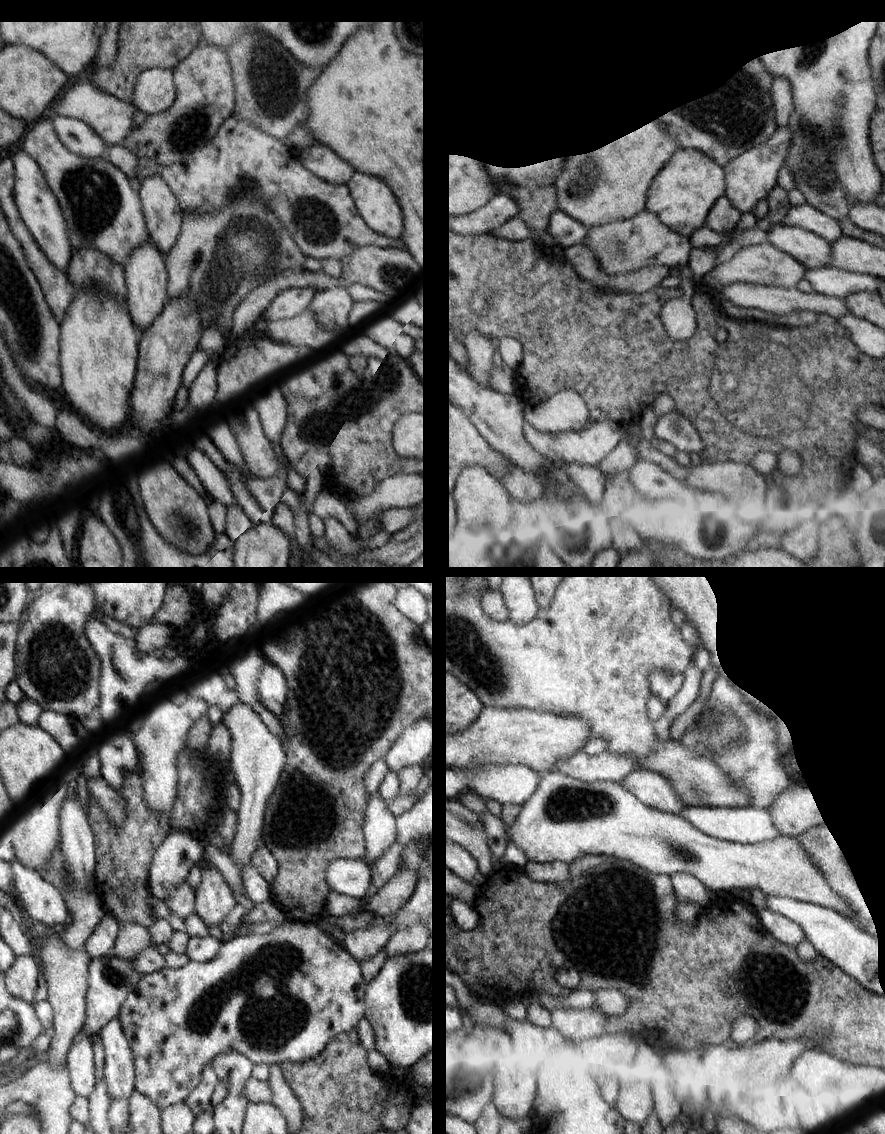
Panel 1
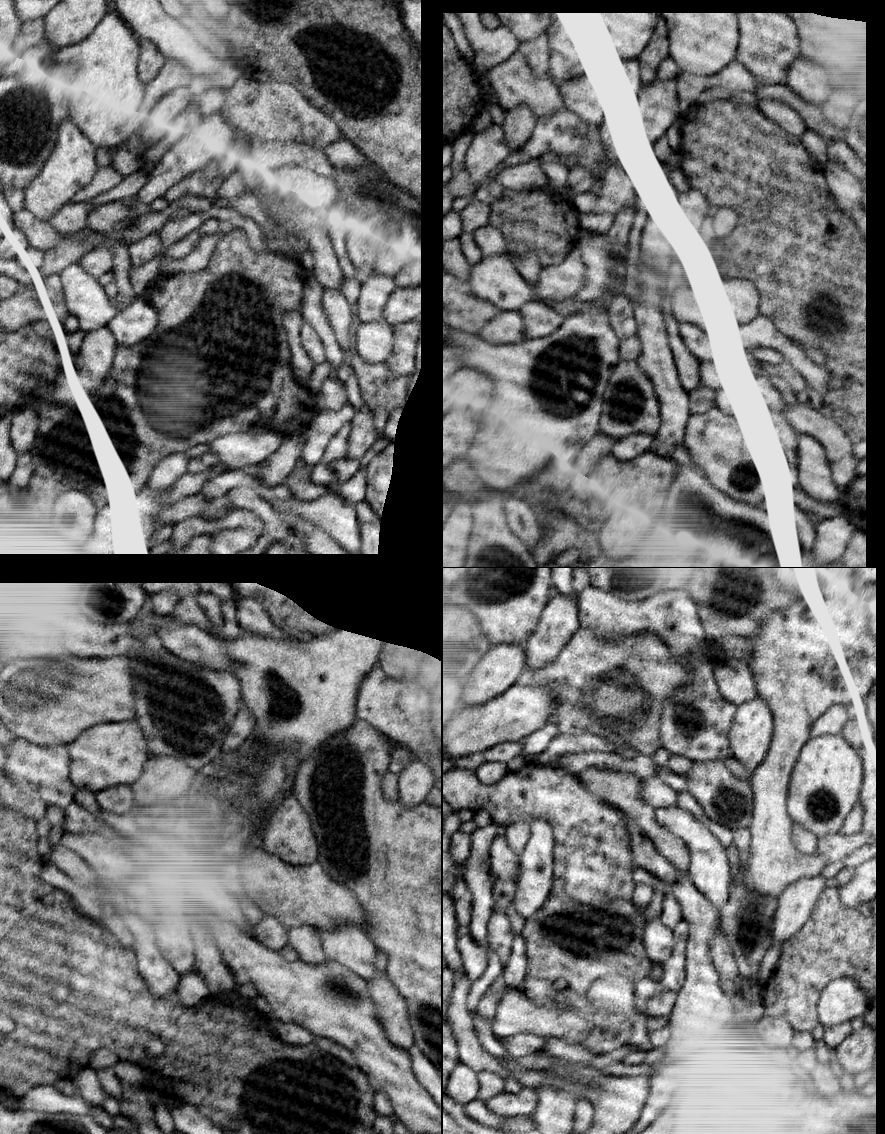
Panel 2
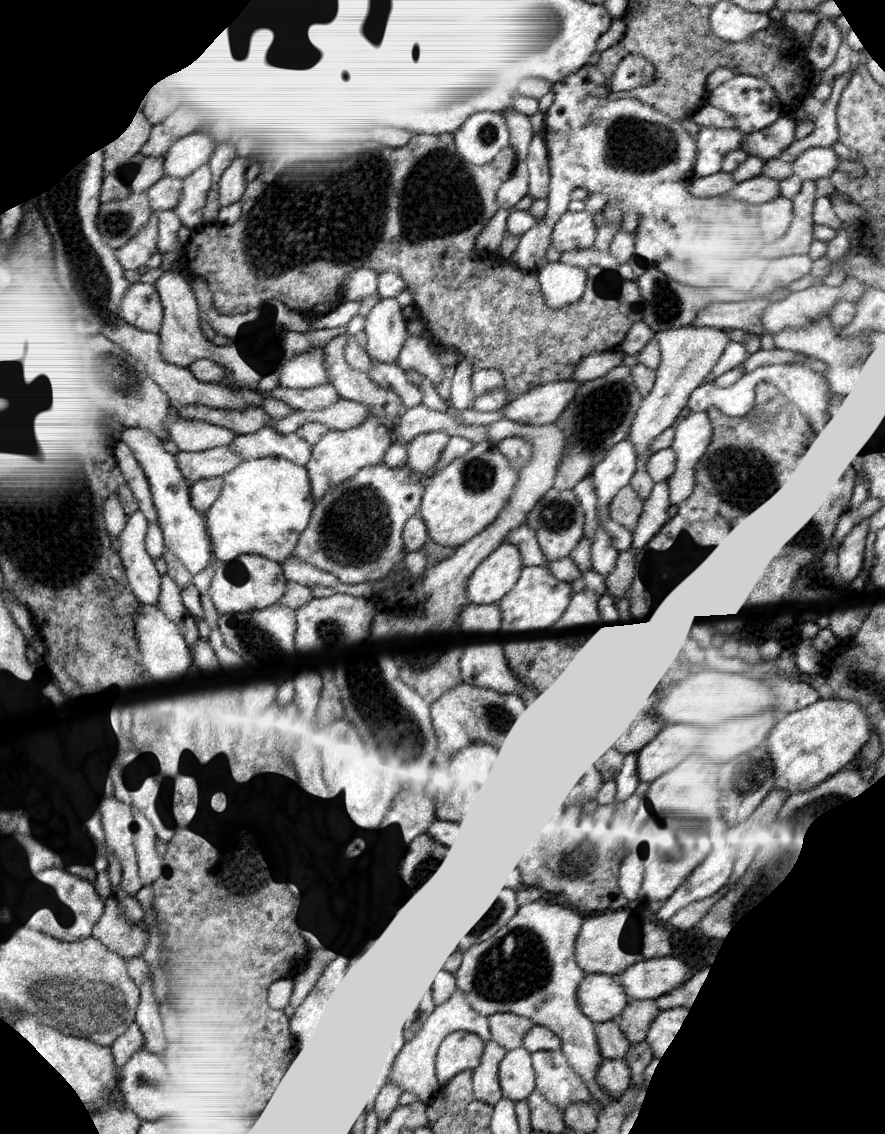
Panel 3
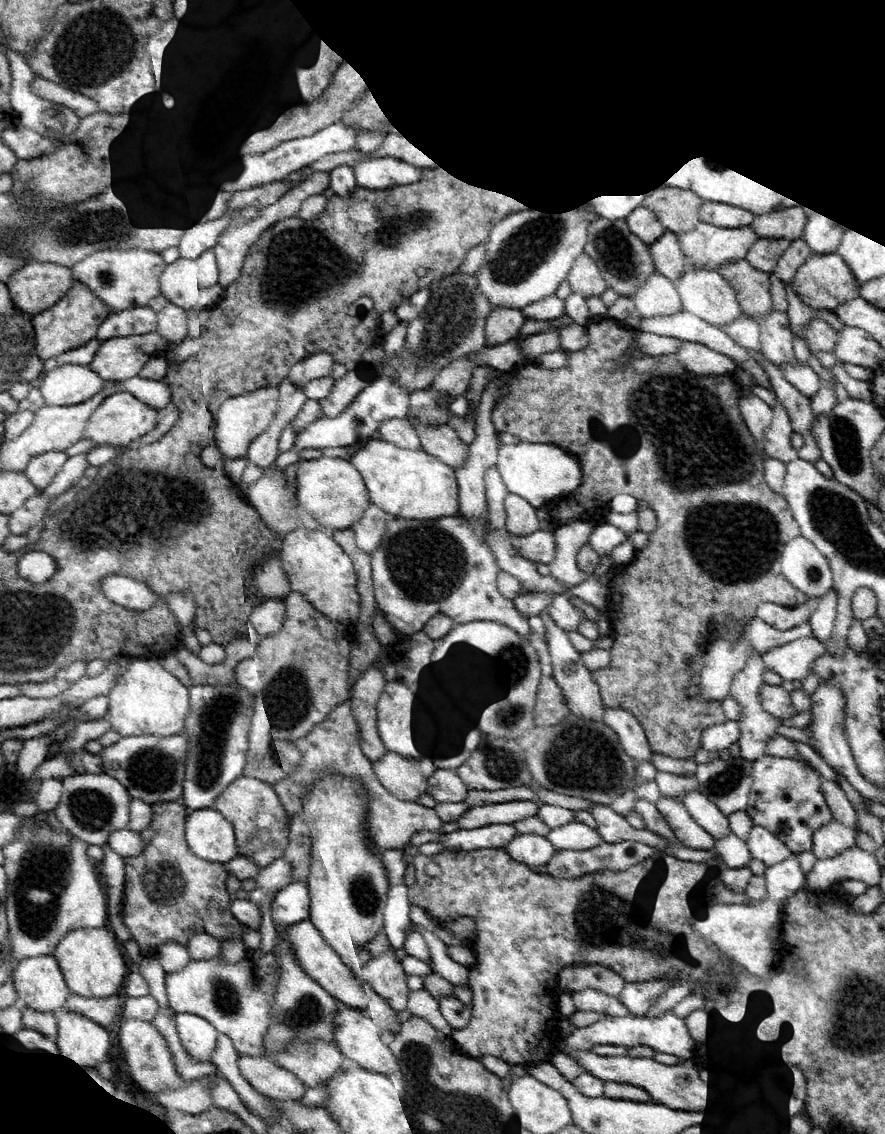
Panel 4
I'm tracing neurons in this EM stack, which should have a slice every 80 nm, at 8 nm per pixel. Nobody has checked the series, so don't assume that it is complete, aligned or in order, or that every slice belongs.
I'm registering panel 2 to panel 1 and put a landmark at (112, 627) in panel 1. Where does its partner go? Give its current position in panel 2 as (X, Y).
(77, 124)

